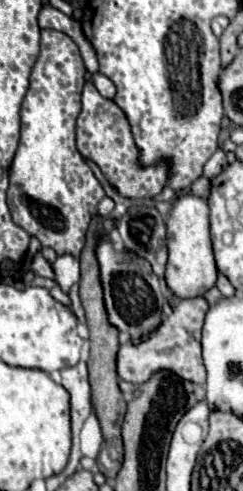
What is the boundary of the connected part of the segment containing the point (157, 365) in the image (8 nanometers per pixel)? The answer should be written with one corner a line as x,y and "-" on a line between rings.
203,297
181,299
179,305
173,309
173,313
145,339
141,339
139,343
133,341
121,343
117,355
119,377
129,383
145,383
145,379
149,379
153,371
169,369
183,379
189,379
197,385
205,385
207,371
201,357
201,331
203,331
203,321
207,311
209,311
209,303

